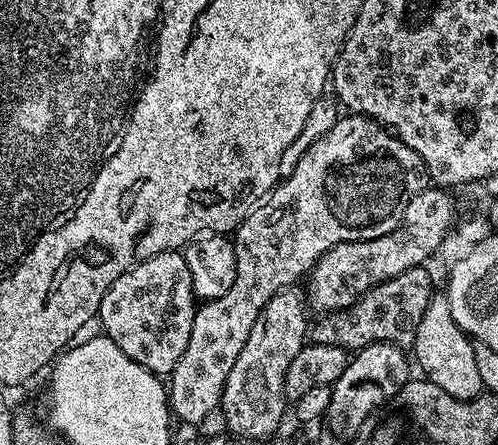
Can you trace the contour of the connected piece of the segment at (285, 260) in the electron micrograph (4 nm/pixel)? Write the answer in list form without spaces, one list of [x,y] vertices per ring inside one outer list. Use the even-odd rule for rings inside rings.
[[[358,115],[343,116],[347,117],[341,118],[328,133],[321,134],[300,155],[299,162],[291,169],[291,174],[288,177],[286,174],[279,184],[267,194],[265,200],[256,205],[246,219],[239,224],[239,228],[234,230],[233,240],[235,242],[235,258],[237,259],[237,275],[233,279],[233,287],[229,287],[229,291],[225,291],[225,295],[221,295],[212,301],[203,301],[196,308],[193,331],[189,335],[189,347],[185,347],[185,355],[181,355],[181,359],[175,364],[174,369],[169,374],[169,404],[174,416],[178,420],[180,417],[185,424],[199,425],[214,409],[216,412],[220,408],[223,400],[225,379],[229,379],[229,370],[233,367],[233,363],[237,363],[237,355],[241,355],[241,347],[245,347],[245,339],[249,339],[249,331],[253,331],[253,323],[257,323],[257,315],[261,315],[265,303],[269,303],[269,299],[273,299],[273,295],[277,295],[282,289],[292,288],[296,283],[302,282],[310,274],[315,262],[319,260],[319,256],[325,251],[329,251],[334,245],[340,245],[343,241],[364,241],[365,239],[377,239],[381,235],[389,235],[389,231],[393,231],[403,222],[408,203],[425,188],[425,166],[423,161],[417,155],[417,151],[413,151],[413,147],[407,145],[406,140],[402,136],[388,131],[378,121],[372,121],[369,117],[360,117]]]

